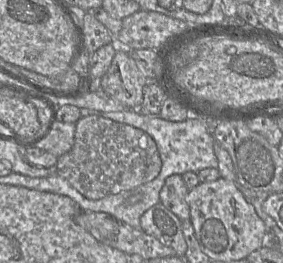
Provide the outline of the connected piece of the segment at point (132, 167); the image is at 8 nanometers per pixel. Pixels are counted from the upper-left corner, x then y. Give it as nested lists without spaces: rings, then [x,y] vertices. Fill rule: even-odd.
[[[97,115],[80,117],[75,123],[72,149],[58,157],[55,172],[90,200],[99,200],[108,195],[131,190],[155,179],[162,162],[154,139],[141,129]]]

